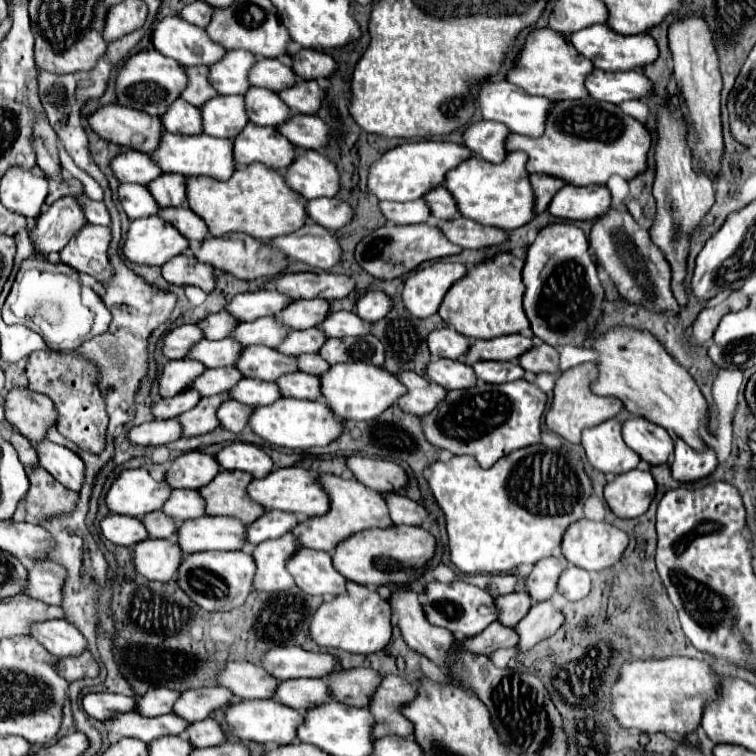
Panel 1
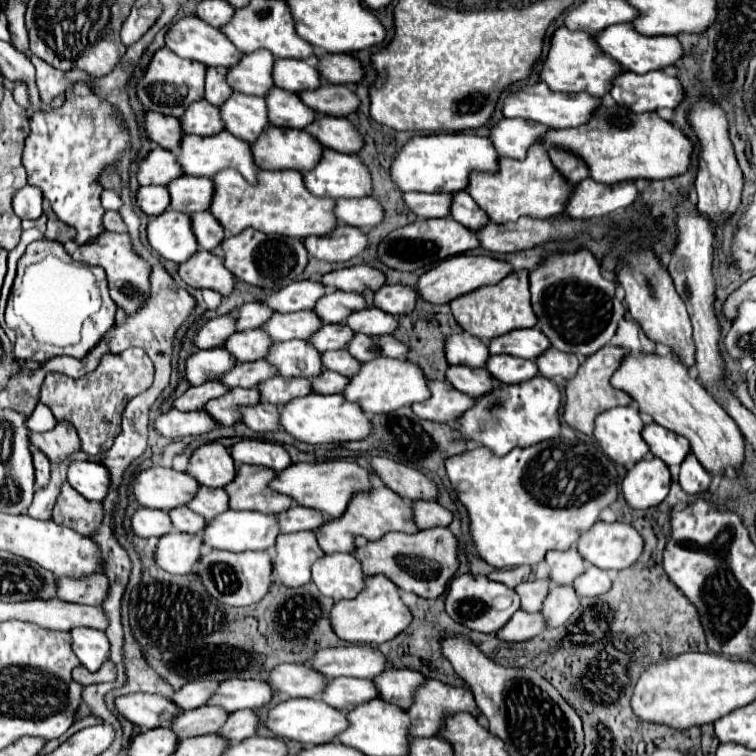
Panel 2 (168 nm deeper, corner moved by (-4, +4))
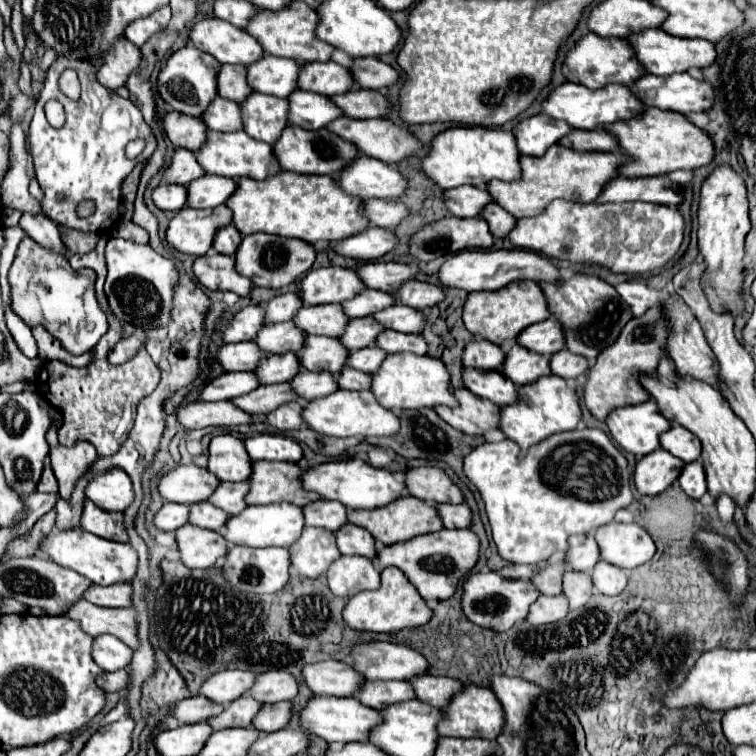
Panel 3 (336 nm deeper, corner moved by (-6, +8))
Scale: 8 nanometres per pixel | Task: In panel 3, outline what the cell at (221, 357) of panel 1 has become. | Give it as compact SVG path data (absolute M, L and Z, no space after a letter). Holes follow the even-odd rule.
M294 322L266 324L260 328L252 342L256 342L256 346L266 356L272 356L284 352L298 352L304 344L304 334L294 326Z

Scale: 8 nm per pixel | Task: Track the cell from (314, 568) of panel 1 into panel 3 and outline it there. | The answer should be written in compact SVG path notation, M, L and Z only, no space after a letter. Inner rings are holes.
M340 556L326 572L332 594L348 598L364 590L376 590L380 586L380 572L370 558L364 556Z

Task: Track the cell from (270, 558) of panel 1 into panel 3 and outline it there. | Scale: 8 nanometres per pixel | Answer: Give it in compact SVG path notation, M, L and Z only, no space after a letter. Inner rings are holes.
M304 528L300 538L288 550L292 568L304 578L322 576L340 556L334 534L320 528Z

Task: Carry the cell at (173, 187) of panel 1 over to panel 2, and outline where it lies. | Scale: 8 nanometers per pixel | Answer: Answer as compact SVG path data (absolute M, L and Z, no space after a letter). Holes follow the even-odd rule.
M182 176L168 184L168 192L172 198L170 202L172 210L194 214L194 212L208 210L210 200L214 196L214 182L210 178Z

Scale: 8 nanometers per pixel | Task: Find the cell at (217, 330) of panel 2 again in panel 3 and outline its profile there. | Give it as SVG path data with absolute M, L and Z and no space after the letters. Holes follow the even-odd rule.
M246 306L224 326L220 336L224 342L244 342L252 340L262 326L264 326L264 308Z

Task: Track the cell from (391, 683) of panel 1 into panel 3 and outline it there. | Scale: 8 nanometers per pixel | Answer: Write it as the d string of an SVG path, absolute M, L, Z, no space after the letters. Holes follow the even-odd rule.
M464 684L460 692L452 696L448 706L442 708L442 720L438 722L438 734L440 736L456 736L456 738L490 738L494 740L504 726L504 712L490 688Z

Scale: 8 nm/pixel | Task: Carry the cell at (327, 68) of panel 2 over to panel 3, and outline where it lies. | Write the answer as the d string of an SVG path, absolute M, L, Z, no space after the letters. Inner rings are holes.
M354 58L350 74L358 88L386 88L398 80L398 72L378 58Z

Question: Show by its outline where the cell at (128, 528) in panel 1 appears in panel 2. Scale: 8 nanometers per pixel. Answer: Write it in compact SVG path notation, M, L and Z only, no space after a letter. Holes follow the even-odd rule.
M140 508L132 516L132 530L136 536L150 538L150 536L164 536L172 530L172 520L166 510L152 510L152 508Z

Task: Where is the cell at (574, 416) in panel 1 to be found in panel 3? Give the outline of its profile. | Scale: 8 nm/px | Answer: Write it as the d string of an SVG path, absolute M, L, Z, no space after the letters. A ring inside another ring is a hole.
M656 304L642 318L632 318L620 332L618 340L598 354L598 360L588 370L588 380L584 384L584 404L596 420L604 420L606 414L610 414L610 410L614 408L628 404L642 404L644 400L650 398L648 392L640 388L640 384L632 378L632 372L656 370L666 338L668 338L668 326L660 314L660 306Z

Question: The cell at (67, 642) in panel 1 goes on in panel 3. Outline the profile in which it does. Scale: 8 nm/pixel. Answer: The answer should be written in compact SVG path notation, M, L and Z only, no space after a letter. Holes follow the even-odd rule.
M100 634L100 638L94 638L92 658L102 670L116 672L116 670L128 666L130 658L132 658L132 650L128 646L124 646L124 642L120 642L118 638L114 638L110 634Z

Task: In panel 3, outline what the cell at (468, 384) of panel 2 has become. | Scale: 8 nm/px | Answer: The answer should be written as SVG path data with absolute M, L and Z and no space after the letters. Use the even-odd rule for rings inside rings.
M464 368L464 386L480 398L486 398L498 406L508 406L516 402L516 384L504 378L496 370L476 370Z

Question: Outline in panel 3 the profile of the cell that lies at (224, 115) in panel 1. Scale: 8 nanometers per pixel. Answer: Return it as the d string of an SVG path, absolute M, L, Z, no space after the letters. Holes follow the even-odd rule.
M252 92L240 104L240 112L242 112L244 132L260 142L274 144L282 128L288 124L288 118L286 118L288 100L286 98Z

